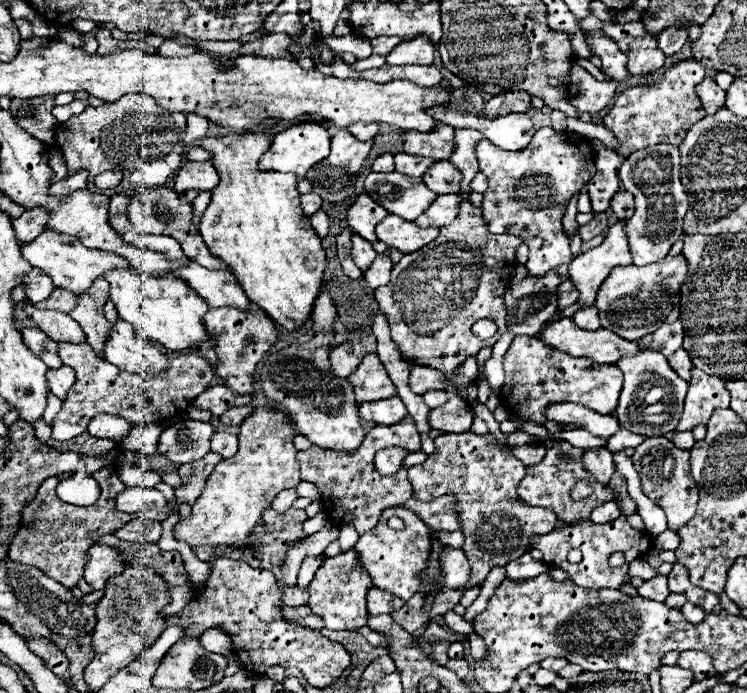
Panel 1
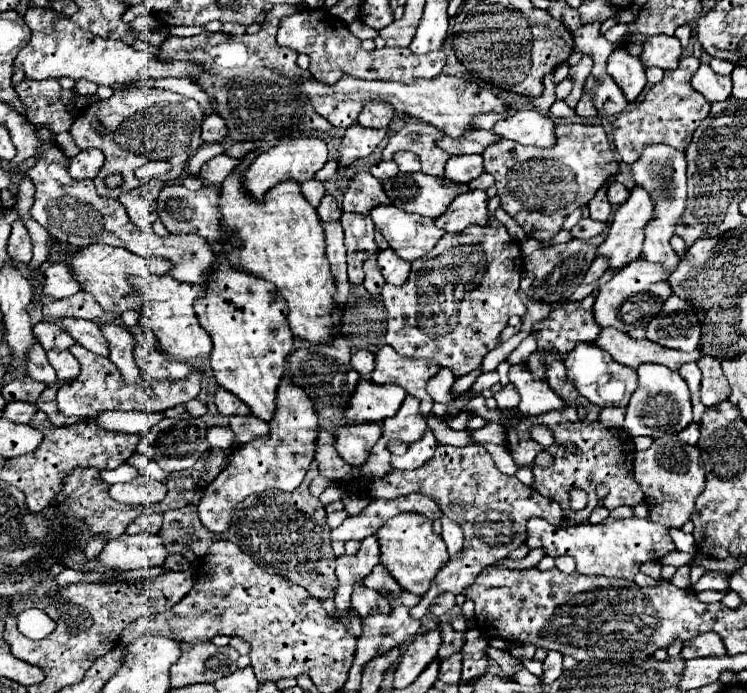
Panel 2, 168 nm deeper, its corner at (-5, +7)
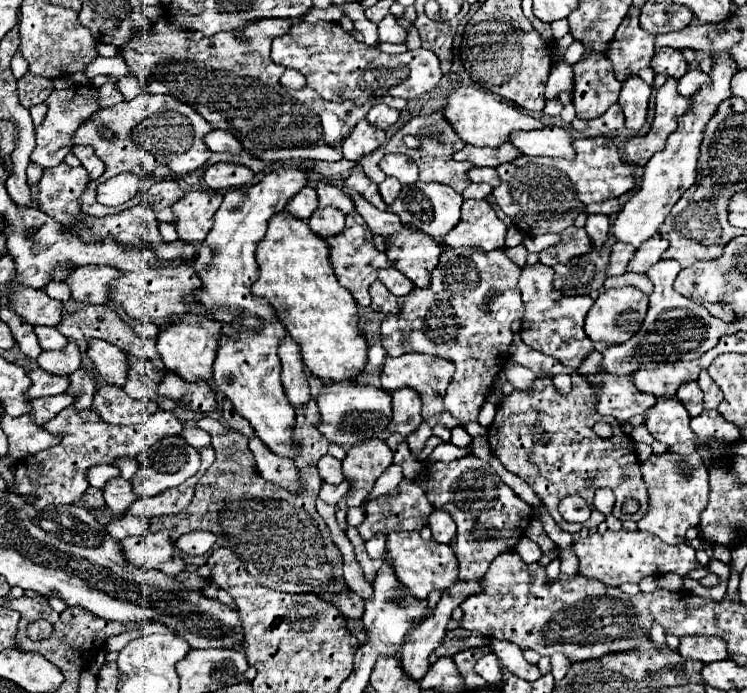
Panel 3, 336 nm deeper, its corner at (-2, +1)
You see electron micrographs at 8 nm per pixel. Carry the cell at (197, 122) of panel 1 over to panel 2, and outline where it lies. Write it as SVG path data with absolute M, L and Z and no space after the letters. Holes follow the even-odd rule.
M214 113L204 117L204 123L202 123L202 139L204 139L206 143L222 141L226 135L228 135L228 129L226 129L222 117L216 117Z

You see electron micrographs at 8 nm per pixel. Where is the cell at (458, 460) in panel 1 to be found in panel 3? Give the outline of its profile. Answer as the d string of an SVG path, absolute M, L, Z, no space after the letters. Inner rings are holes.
M475 455L451 463L429 463L415 481L423 487L431 505L445 509L457 525L457 533L449 545L459 559L459 581L481 579L489 563L497 555L511 551L519 541L503 531L525 531L533 517L533 509L499 479L489 463Z

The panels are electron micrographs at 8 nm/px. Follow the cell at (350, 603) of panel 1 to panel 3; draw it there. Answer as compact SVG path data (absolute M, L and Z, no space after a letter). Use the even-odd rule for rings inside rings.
M373 535L373 539L369 539L369 557L371 559L383 557L385 541L387 541L387 535Z

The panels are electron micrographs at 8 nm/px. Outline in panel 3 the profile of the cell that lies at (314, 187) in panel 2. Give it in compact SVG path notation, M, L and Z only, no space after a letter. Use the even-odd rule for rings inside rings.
M303 187L293 199L289 199L285 211L297 219L309 219L311 213L317 209L317 193L311 187Z

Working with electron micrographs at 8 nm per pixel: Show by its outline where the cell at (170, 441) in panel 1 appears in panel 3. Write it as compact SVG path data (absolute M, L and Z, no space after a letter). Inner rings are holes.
M179 435L165 437L163 441L155 443L153 447L141 451L137 455L137 461L139 461L139 469L137 469L135 477L131 479L133 493L137 497L149 497L149 495L163 493L163 491L167 491L171 487L177 487L183 481L187 481L189 477L193 477L199 471L199 465L201 465L197 449L193 449L191 445L187 445Z

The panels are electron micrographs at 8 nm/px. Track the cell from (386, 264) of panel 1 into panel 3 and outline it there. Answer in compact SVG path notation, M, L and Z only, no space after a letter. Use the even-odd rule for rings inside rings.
M395 267L381 269L381 271L379 271L379 281L381 281L395 297L405 297L405 295L409 295L409 291L413 289L413 283L409 283L409 279L405 279L405 275L401 275L401 271L397 271Z

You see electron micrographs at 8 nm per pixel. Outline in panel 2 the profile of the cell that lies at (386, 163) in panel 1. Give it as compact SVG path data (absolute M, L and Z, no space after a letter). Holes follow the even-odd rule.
M380 161L380 163L370 167L370 173L376 179L388 179L388 177L394 177L398 173L398 165L396 165L396 161Z

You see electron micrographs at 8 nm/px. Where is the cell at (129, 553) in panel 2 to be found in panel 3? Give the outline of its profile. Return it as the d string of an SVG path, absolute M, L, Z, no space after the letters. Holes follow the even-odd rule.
M169 531L147 533L143 537L129 537L121 541L129 563L147 569L159 569L165 575L179 575L185 569L181 551L171 543Z

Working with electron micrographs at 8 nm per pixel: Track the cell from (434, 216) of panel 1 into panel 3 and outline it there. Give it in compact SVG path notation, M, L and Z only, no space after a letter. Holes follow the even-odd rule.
M465 201L459 225L443 237L449 247L477 247L483 251L503 249L507 225L497 219L491 205L483 201Z

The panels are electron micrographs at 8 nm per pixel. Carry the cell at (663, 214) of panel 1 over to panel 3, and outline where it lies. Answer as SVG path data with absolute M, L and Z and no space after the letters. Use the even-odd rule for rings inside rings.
M659 261L647 271L647 277L655 285L653 293L649 295L649 311L645 315L645 321L633 339L621 343L621 345L609 345L601 353L601 371L597 375L589 377L589 383L593 387L601 387L601 373L613 373L613 375L631 375L631 371L637 371L643 363L663 363L663 361L693 361L699 355L707 353L717 345L717 341L725 335L729 335L729 325L721 319L713 317L705 307L699 307L699 311L691 311L691 301L687 305L687 299L681 297L673 289L675 277L681 271L677 261Z

